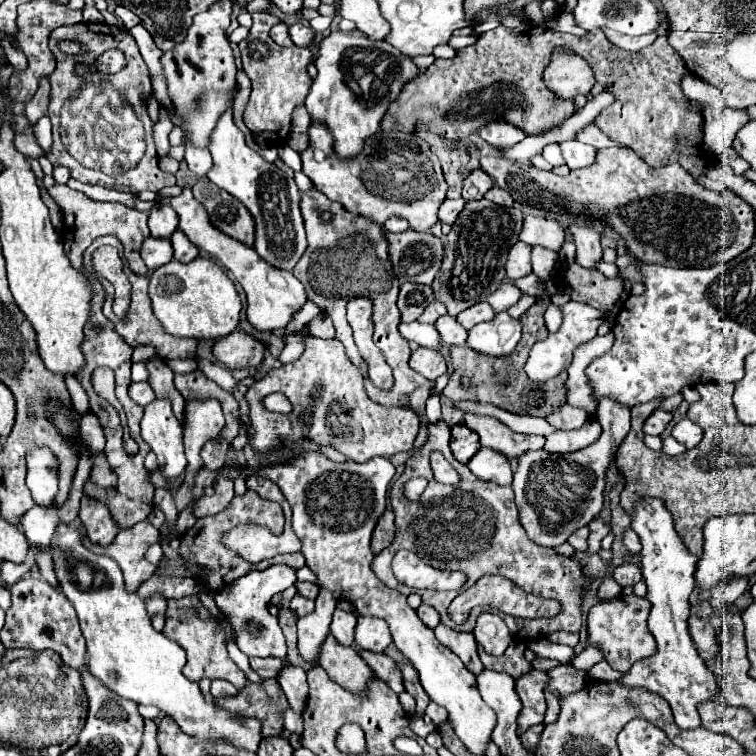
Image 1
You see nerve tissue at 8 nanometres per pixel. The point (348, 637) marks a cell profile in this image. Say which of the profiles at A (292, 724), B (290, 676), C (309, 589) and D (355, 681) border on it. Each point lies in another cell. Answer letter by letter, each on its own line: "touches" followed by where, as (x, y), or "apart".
A: apart
B: apart
C: apart
D: touches (339, 642)

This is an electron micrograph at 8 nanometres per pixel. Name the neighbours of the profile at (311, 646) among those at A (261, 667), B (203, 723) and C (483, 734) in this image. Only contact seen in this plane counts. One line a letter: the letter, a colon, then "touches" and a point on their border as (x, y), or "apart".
A: apart
B: apart
C: touches (329, 591)

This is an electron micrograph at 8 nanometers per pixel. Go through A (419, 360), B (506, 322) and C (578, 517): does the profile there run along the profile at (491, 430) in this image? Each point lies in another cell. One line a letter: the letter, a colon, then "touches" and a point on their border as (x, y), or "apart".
A: apart
B: apart
C: touches (529, 450)

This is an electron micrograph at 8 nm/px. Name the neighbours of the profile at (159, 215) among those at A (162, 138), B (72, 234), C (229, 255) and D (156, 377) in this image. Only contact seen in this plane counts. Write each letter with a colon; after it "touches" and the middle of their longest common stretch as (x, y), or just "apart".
A: apart
B: touches (147, 224)
C: touches (174, 212)
D: apart

